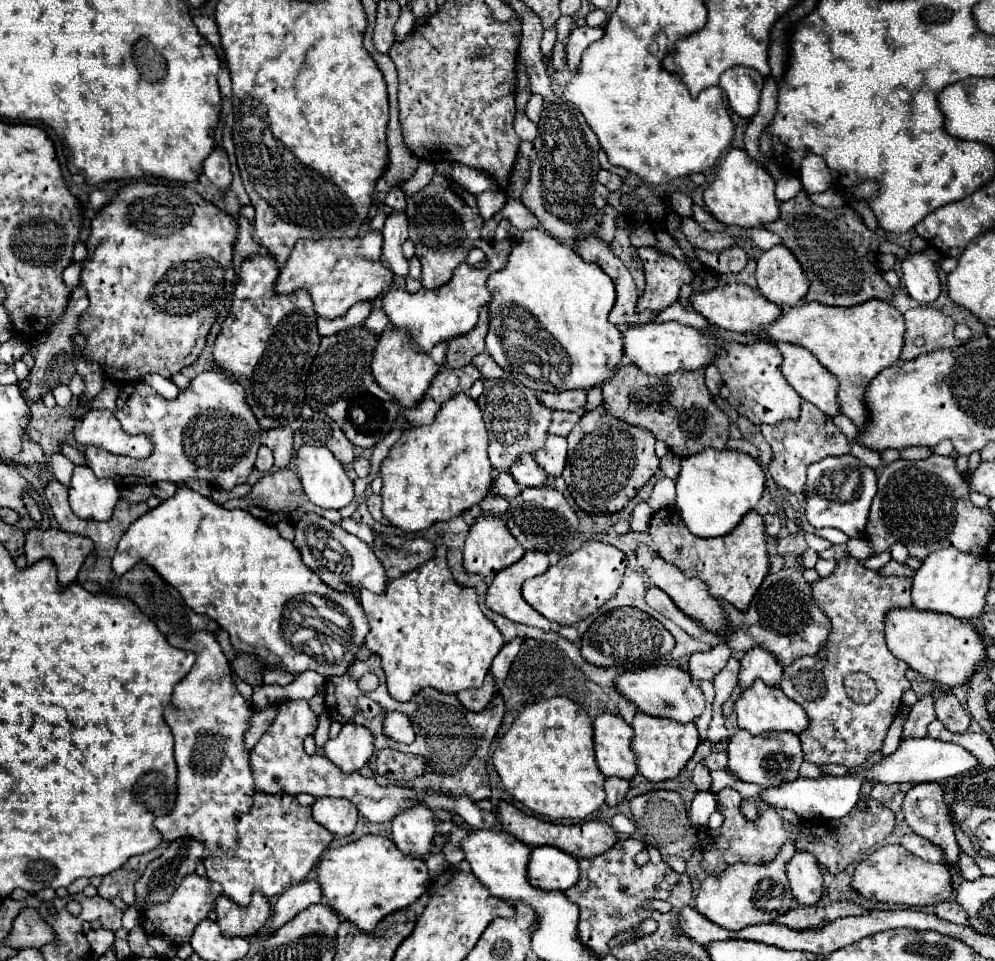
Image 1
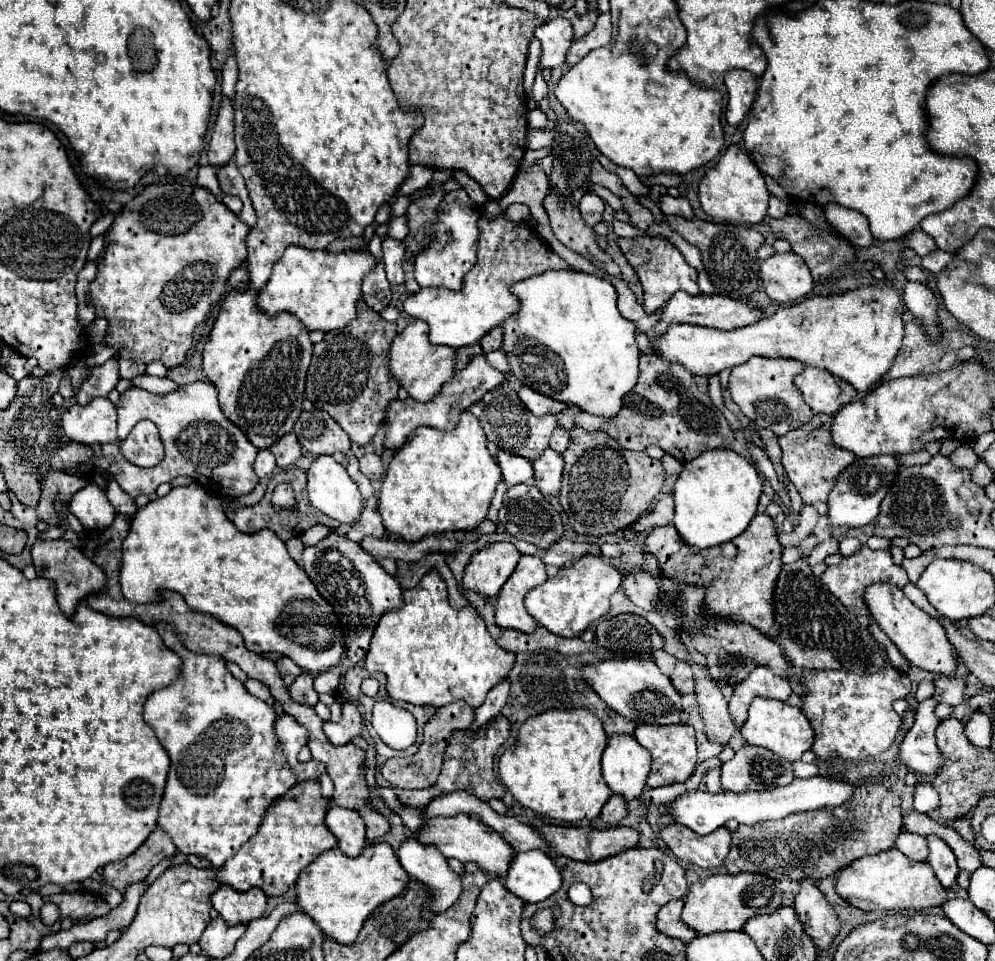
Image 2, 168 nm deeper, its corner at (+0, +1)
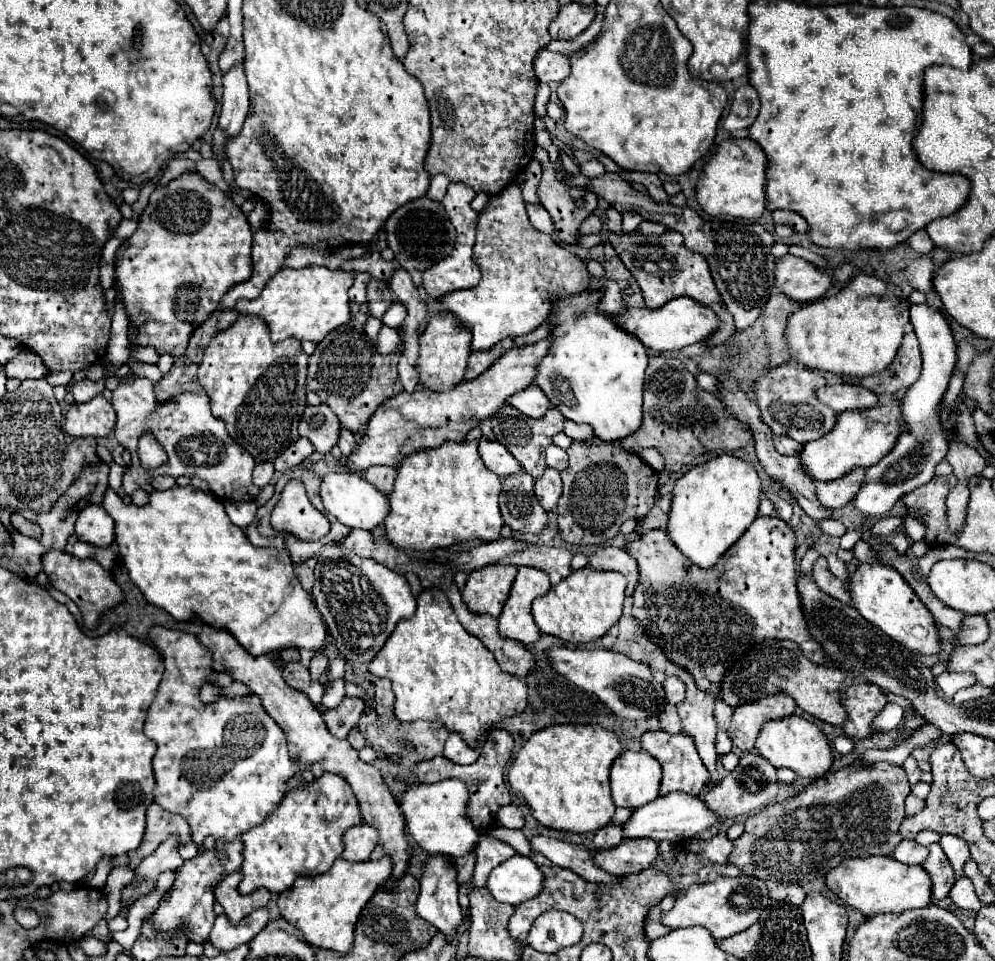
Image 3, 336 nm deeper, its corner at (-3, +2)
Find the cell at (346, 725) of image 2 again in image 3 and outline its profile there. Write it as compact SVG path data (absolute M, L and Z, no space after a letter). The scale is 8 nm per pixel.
M343 697L339 707L327 709L323 713L323 719L325 719L331 735L335 735L337 739L345 739L347 733L359 723L363 707L365 707L363 699L359 699L359 697Z

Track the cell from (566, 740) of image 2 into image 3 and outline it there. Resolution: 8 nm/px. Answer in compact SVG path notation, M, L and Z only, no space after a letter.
M561 725L537 731L521 747L509 769L513 793L531 809L531 815L549 829L571 833L595 833L605 827L613 813L609 795L609 769L623 747L613 731L599 725Z

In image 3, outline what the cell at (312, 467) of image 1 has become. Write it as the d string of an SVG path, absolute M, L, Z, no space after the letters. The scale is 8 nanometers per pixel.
M349 471L327 473L321 483L321 499L323 499L327 513L337 517L343 525L347 525L351 529L373 531L389 515L389 499L375 485L371 485L365 477L349 473Z

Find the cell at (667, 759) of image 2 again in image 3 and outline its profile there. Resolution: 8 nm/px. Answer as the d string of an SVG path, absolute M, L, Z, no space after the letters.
M647 731L643 735L643 739L641 739L641 745L663 767L661 795L669 795L673 791L681 791L681 793L687 793L687 795L695 795L697 797L701 793L701 789L711 781L709 771L701 763L701 757L697 755L695 743L693 743L693 739L689 739L689 735L685 735L685 733L671 735L671 733L665 733L665 731Z

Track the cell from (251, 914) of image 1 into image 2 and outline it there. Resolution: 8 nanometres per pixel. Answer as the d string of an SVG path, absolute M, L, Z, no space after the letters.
M222 886L212 894L214 910L224 918L228 926L248 924L262 918L266 912L266 894L260 888L250 888L248 892L238 892L230 886Z

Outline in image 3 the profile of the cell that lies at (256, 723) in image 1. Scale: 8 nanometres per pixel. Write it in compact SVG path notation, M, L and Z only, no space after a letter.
M315 653L315 657L311 659L311 665L309 665L309 671L311 671L311 677L313 679L319 679L321 677L321 673L325 673L327 671L327 663L329 663L329 659L327 659L327 655L325 653Z

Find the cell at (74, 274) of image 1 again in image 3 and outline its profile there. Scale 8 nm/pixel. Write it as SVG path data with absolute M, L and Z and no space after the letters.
M131 217L131 219L123 219L121 225L117 227L117 231L113 233L113 237L119 237L119 239L127 239L135 229L137 229L137 217Z

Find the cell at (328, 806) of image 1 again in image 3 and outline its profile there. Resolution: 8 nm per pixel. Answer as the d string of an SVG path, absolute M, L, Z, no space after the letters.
M363 823L361 827L351 827L345 837L345 851L343 851L343 859L347 861L367 861L371 851L377 847L377 829L369 827L367 823Z

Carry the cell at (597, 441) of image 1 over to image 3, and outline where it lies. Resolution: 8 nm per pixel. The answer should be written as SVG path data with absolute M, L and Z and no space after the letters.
M573 441L573 445L567 449L569 455L569 467L561 473L563 479L563 495L557 505L557 525L559 535L565 543L571 545L599 545L607 539L613 539L619 533L621 523L635 517L645 517L657 499L657 475L637 457L627 453L619 443L601 443L601 441Z

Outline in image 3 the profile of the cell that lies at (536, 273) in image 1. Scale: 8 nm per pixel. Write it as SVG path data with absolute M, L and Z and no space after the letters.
M581 293L569 299L555 301L555 313L549 317L553 321L553 347L541 367L537 367L537 387L547 395L551 405L563 413L565 419L575 423L587 423L593 427L595 437L601 441L621 441L633 435L643 421L643 377L647 369L647 349L637 343L629 333L621 331L611 317L597 311L597 301L601 293Z

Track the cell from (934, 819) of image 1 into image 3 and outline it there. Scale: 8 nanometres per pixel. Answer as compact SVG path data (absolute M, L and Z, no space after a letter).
M933 843L929 847L929 857L925 859L925 863L921 867L931 877L931 883L933 883L933 887L931 887L931 899L933 899L933 903L945 899L949 895L953 883L955 883L955 873L953 873L951 863L947 861L943 849L939 847L939 843Z

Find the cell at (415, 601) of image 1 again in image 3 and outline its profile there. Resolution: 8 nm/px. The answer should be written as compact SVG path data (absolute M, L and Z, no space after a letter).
M429 589L417 597L417 611L405 623L399 623L385 647L375 655L369 665L373 677L385 677L393 683L395 717L399 721L441 721L449 733L459 733L469 747L477 747L481 739L507 717L515 717L527 707L527 685L509 673L503 673L493 659L493 653L473 635L469 635L457 621L449 599L443 591Z

